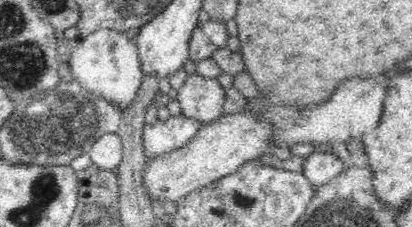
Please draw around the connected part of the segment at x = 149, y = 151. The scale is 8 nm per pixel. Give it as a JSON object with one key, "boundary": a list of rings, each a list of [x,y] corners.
{"boundary":[[[172,116],[165,122],[158,120],[155,124],[144,128],[143,146],[147,158],[156,158],[172,150],[180,150],[186,146],[203,125],[200,120]]]}

